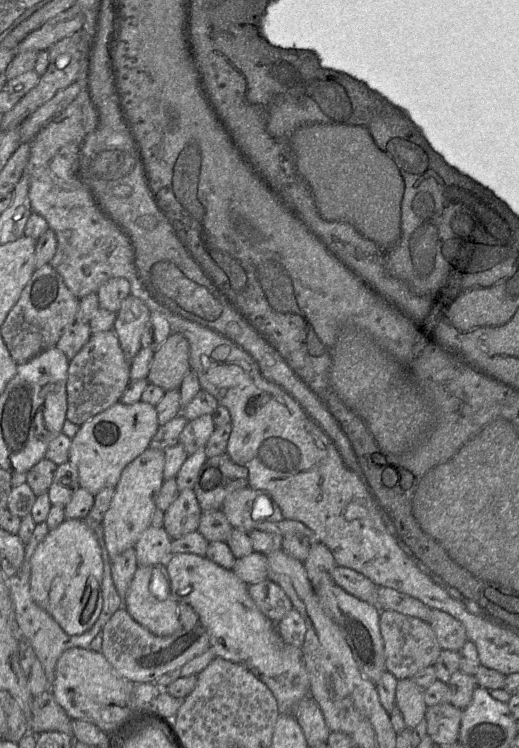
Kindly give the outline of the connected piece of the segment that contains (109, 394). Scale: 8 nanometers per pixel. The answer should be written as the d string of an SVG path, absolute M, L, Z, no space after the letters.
M108 330L92 333L83 348L69 360L66 419L80 426L119 402L130 381L130 361L125 356L115 332Z

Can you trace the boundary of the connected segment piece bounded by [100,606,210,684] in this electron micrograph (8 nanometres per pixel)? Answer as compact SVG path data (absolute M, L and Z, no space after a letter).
M125 607L119 608L102 629L101 653L121 676L135 684L154 683L166 672L180 669L186 662L210 648L207 630L199 621L190 628L179 628L169 636L158 636L136 622Z

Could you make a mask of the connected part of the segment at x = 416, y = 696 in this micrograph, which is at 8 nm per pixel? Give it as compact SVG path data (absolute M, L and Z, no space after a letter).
M410 678L397 681L395 703L408 729L413 730L424 719L427 709L424 689Z

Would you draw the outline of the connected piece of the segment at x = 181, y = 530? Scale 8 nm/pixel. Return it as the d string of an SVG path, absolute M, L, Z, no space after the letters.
M193 489L179 492L176 500L164 512L163 528L171 539L197 531L202 510Z

